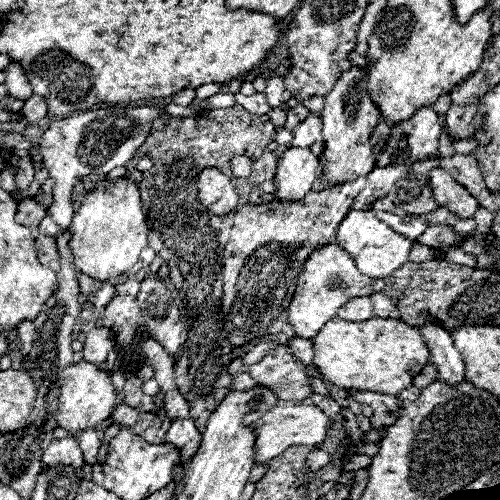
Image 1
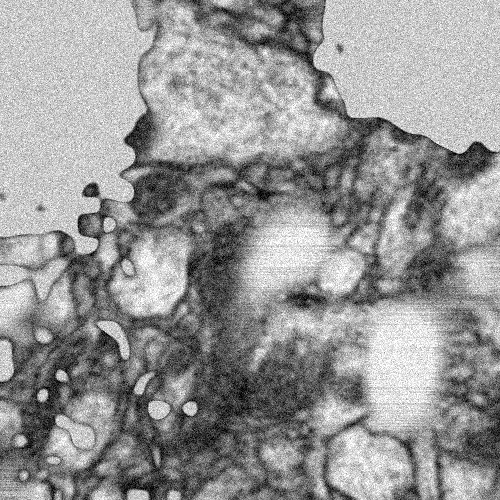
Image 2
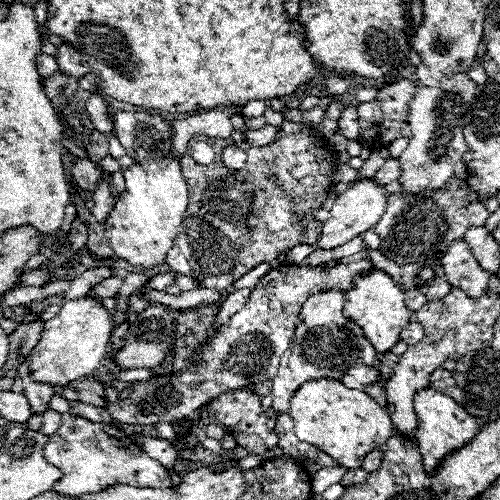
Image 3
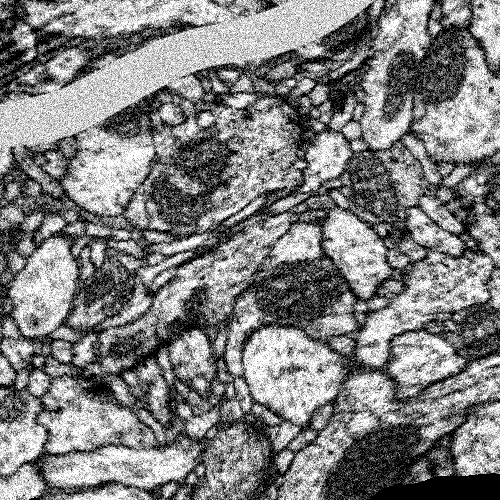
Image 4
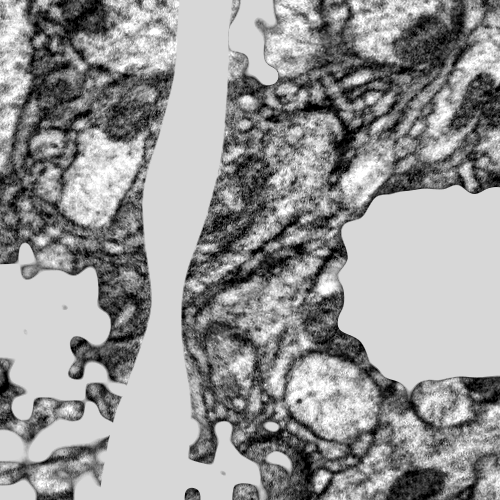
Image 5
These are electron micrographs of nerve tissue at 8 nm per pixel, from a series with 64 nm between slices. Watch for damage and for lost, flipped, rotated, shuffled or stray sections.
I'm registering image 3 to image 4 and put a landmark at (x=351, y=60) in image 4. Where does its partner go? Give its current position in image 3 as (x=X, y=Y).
(x=388, y=81)

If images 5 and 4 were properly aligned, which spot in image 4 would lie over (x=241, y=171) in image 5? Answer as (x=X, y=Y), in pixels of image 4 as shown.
(x=194, y=156)

